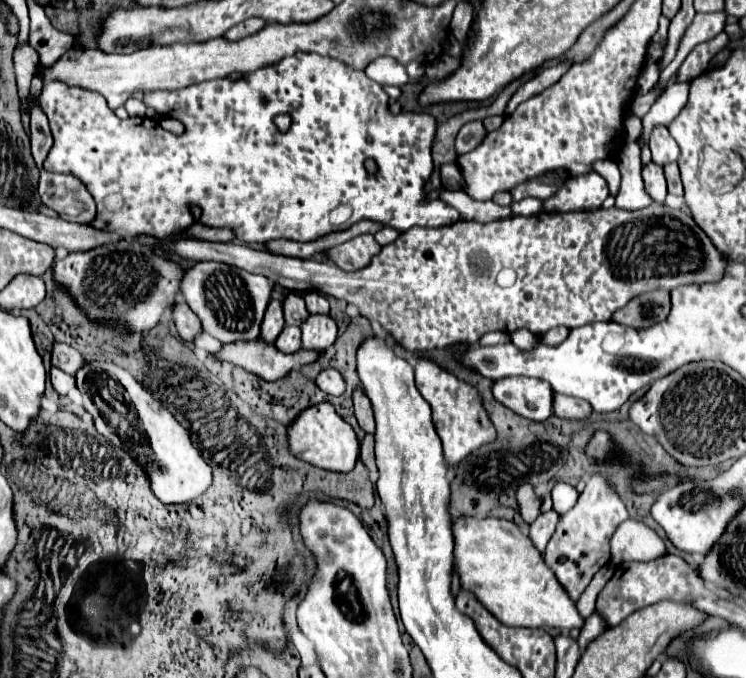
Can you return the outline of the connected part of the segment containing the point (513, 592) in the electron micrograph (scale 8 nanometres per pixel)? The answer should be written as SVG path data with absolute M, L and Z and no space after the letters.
M469 517L465 523L455 519L455 571L461 575L461 587L471 589L479 601L509 627L549 627L559 633L583 629L585 619L577 611L577 603L555 581L543 555L531 545L531 539L507 519Z

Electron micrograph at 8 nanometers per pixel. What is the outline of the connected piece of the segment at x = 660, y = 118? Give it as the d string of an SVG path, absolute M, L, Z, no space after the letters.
M685 81L679 85L669 85L669 89L653 103L649 113L645 117L641 117L643 133L637 139L639 145L649 145L651 129L655 129L655 125L669 127L669 123L683 111L683 105L687 105L687 97L689 97L689 85L691 85L691 81Z

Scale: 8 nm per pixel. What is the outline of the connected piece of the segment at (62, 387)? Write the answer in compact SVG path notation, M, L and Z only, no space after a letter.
M53 367L53 369L49 371L49 379L51 379L53 389L55 389L59 395L67 395L71 389L77 387L77 385L75 385L75 377L63 373L63 371L57 369L57 367Z

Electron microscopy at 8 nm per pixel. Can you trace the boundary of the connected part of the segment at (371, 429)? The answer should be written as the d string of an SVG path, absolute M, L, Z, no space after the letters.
M359 385L359 389L355 389L353 393L353 407L355 407L355 417L361 425L363 431L367 433L375 433L375 421L373 421L373 409L371 409L371 401L369 397L363 393L363 387Z

